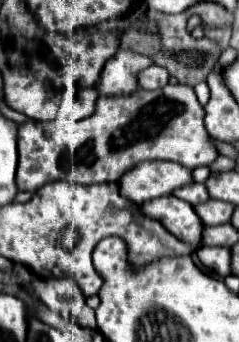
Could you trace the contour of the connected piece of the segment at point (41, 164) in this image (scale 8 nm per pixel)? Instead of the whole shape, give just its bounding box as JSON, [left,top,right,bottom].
[16,84,216,192]

